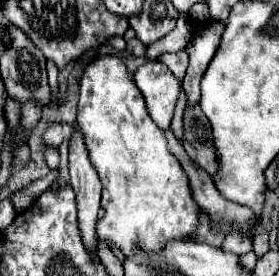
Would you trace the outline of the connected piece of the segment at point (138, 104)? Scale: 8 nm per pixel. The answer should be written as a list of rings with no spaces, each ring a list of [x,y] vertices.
[[[107,54],[87,64],[79,82],[77,124],[83,130],[89,160],[103,184],[101,206],[105,208],[105,216],[99,220],[99,226],[97,226],[99,238],[103,242],[111,240],[127,256],[137,250],[157,252],[165,246],[165,242],[181,240],[181,238],[187,238],[191,232],[195,232],[199,208],[191,198],[187,176],[179,166],[177,158],[169,152],[163,130],[159,130],[159,126],[155,126],[155,122],[151,120],[145,108],[143,94],[135,86],[133,78],[127,72],[125,62],[119,56]]]

